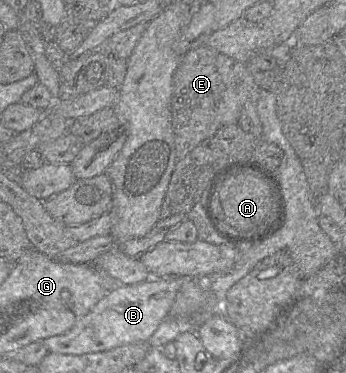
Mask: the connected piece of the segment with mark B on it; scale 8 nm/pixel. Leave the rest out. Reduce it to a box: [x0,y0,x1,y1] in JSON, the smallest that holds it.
[37,275,183,355]

